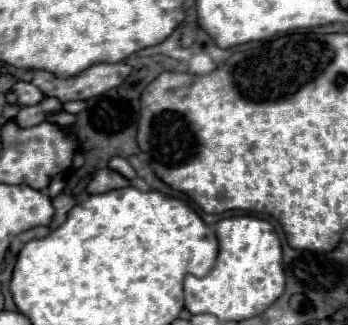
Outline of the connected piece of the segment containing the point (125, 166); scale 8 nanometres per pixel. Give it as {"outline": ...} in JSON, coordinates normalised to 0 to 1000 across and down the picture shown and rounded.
{"outline":[[[322,483],[322,495],[310,502],[310,514],[328,520],[328,526],[339,526],[339,532],[351,532],[362,551],[379,551],[391,538],[385,520],[374,514],[374,502],[362,489],[351,489],[351,483]]]}

